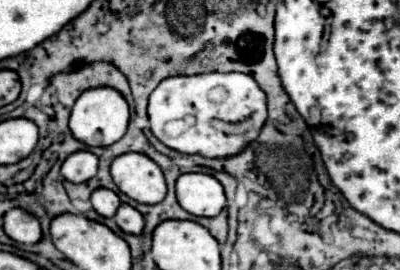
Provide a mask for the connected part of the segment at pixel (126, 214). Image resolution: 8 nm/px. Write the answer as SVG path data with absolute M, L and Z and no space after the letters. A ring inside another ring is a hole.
M121 204L113 220L115 220L117 226L119 226L123 232L127 232L127 234L139 236L139 232L143 232L143 224L145 224L143 216L141 216L141 212L137 212L137 210L135 210L133 206L129 206L129 204Z

